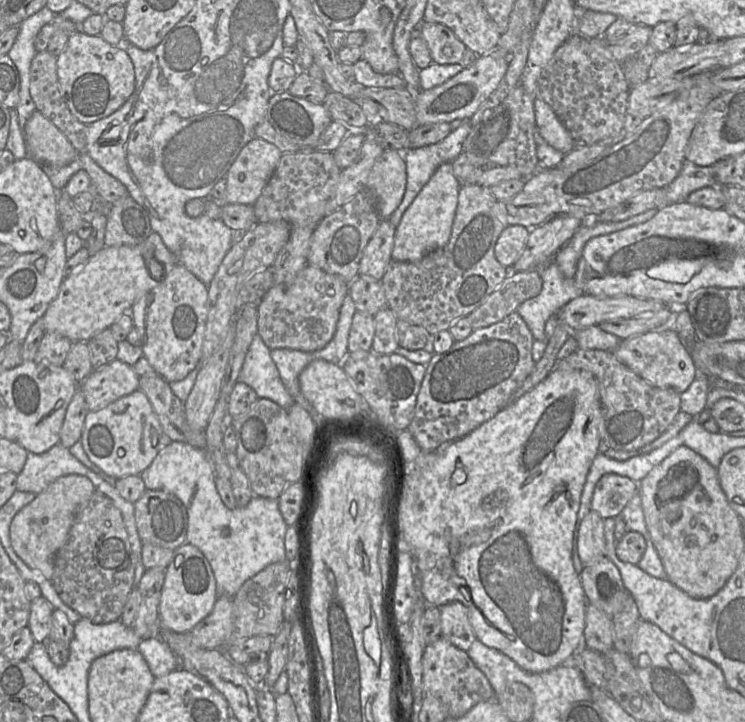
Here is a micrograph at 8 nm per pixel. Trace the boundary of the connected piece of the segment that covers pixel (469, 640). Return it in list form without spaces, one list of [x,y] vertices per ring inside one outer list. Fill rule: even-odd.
[[[458,601],[437,607],[441,614],[441,636],[459,649],[467,651],[476,640],[467,608]]]

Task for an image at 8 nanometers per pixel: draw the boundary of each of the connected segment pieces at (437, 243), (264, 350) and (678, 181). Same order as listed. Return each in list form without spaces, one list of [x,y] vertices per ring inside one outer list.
[[[451,162],[442,163],[436,169],[396,226],[392,260],[415,262],[448,242],[461,186],[462,184],[453,174]]]
[[[256,333],[246,353],[238,382],[250,386],[258,398],[269,399],[288,410],[295,402],[280,378],[270,350]]]
[[[685,160],[678,176],[664,189],[668,204],[686,201],[690,193],[703,187],[717,185],[713,182],[714,168],[698,166]]]

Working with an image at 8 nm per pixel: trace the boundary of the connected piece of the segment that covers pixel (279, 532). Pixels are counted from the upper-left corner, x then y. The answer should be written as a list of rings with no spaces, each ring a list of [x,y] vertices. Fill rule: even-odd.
[[[166,441],[152,463],[141,474],[146,489],[164,490],[176,496],[188,515],[186,542],[198,548],[209,562],[216,581],[218,597],[234,597],[242,584],[272,563],[286,560],[284,539],[287,529],[277,499],[255,496],[245,507],[228,509],[216,489],[215,478],[206,450],[184,442]]]

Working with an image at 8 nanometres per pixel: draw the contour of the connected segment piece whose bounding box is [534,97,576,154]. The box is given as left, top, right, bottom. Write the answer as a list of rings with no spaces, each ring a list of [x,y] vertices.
[[[540,97],[534,99],[534,112],[538,132],[550,146],[564,154],[576,147],[569,131],[552,108]]]

